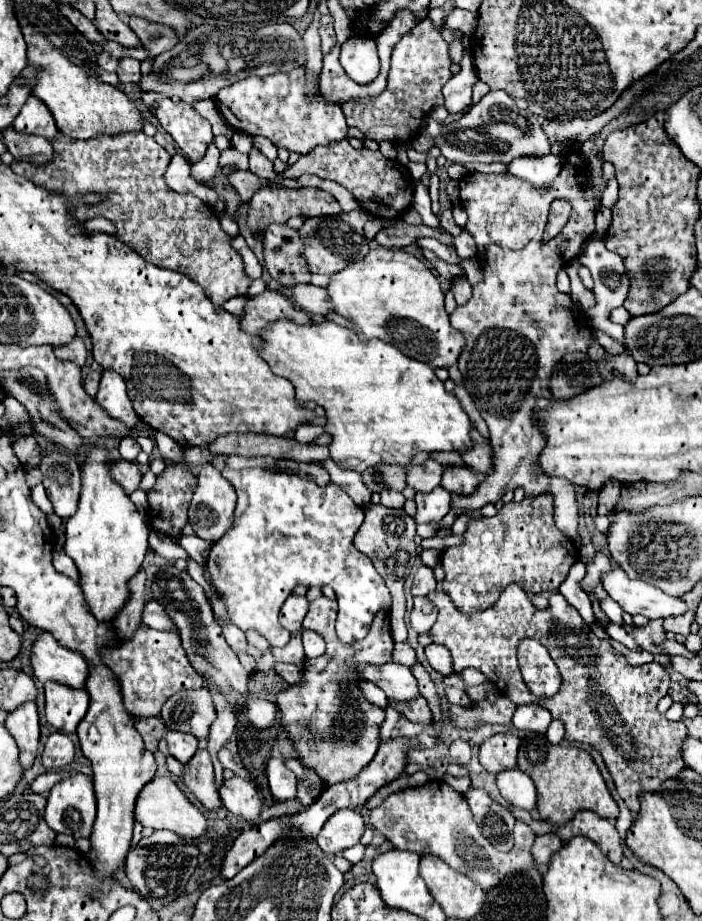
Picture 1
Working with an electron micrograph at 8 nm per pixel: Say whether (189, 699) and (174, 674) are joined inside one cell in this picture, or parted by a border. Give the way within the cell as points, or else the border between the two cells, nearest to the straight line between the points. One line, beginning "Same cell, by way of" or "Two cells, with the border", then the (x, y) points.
Two cells, with the border (161, 717), (162, 708), (169, 697), (184, 690), (203, 688), (206, 684)

